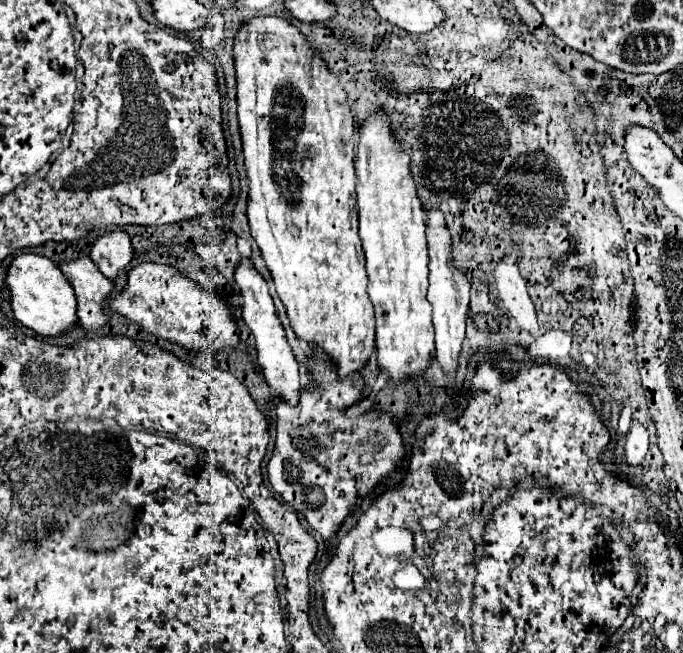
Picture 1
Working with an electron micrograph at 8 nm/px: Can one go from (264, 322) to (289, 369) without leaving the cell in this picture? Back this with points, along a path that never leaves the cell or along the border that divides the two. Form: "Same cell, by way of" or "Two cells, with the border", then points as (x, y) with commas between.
Same cell, by way of (266, 346)

